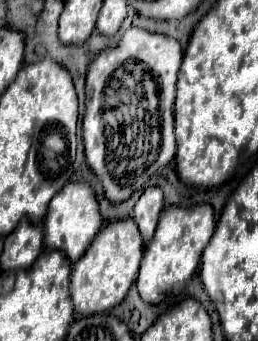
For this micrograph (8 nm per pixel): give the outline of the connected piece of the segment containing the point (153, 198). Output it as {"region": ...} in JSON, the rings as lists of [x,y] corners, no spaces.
{"region":[[[149,186],[141,194],[141,198],[135,204],[133,214],[131,214],[139,226],[139,232],[145,242],[149,242],[153,238],[161,210],[163,210],[163,192],[159,190],[159,186]]]}

